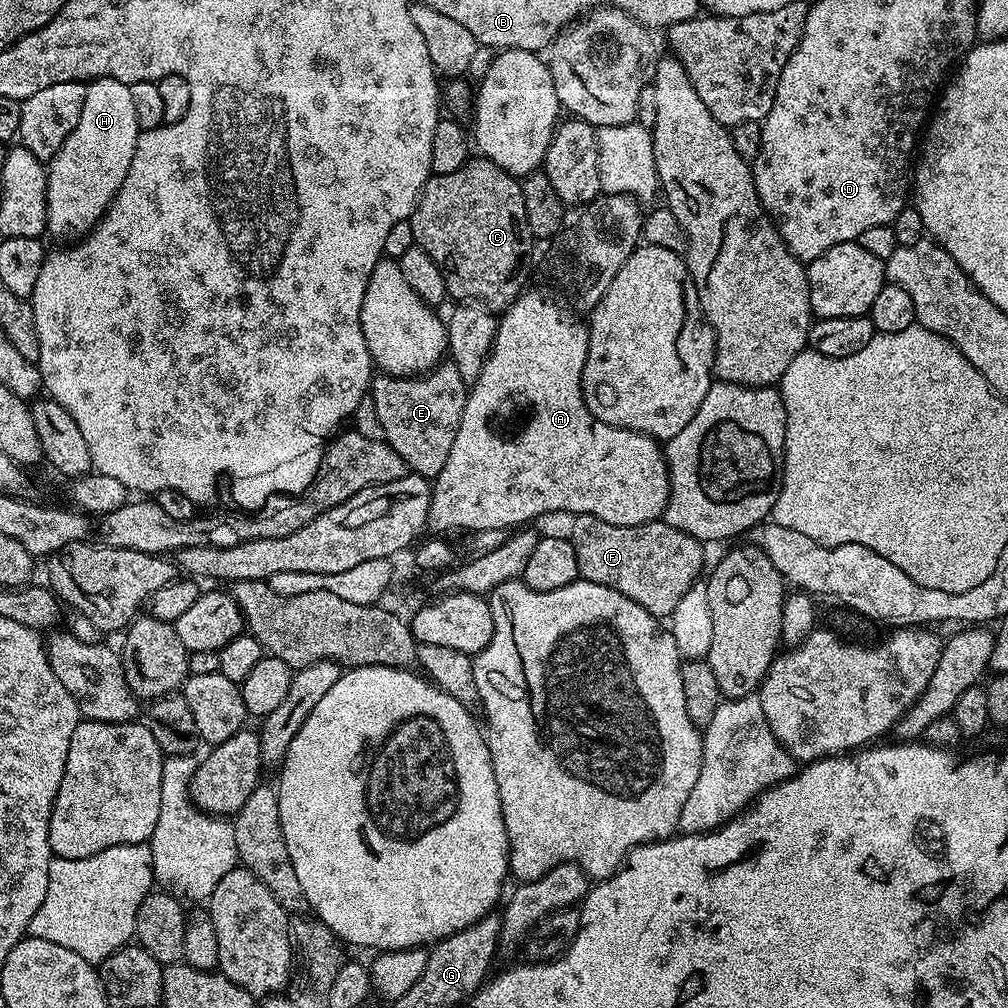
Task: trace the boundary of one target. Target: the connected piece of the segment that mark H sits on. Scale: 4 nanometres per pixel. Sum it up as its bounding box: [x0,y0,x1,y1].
[47,78,142,236]

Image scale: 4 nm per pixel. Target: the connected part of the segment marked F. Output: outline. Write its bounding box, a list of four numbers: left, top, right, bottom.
[570,514,705,617]

